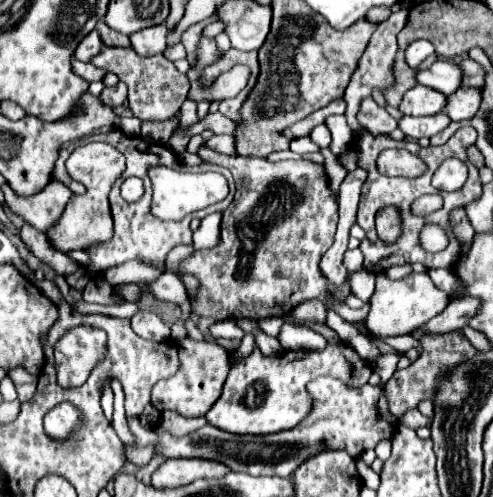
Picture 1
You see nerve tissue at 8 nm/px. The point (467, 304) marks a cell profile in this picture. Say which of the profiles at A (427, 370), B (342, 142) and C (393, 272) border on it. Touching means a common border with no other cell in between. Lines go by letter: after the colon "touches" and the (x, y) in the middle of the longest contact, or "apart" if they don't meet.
A: touches (440, 334)
B: apart
C: apart

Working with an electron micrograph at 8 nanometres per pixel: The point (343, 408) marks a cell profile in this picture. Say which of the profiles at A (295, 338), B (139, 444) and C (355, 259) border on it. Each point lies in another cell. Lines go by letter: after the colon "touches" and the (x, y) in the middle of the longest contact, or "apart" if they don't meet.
A: apart
B: touches (155, 441)
C: apart

